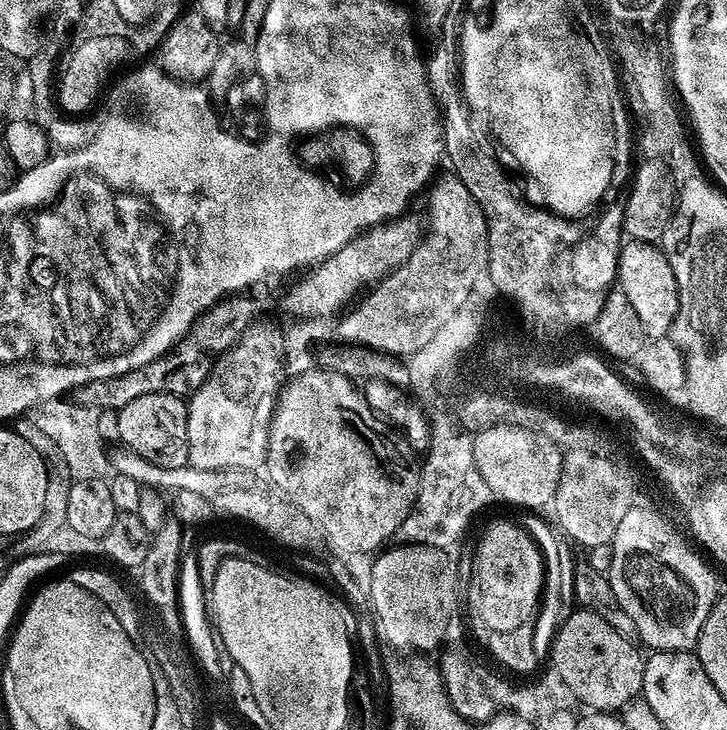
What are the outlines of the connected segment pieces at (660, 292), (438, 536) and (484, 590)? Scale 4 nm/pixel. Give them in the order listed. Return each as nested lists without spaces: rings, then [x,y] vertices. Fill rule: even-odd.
[[[641,240],[625,243],[620,249],[620,261],[617,266],[618,288],[630,298],[638,318],[642,322],[642,330],[649,341],[663,340],[672,331],[672,323],[678,314],[680,299],[678,298],[678,282],[674,278],[674,270],[670,270],[670,262],[666,262],[663,251],[656,244],[643,244]]]
[[[459,431],[457,436],[440,436],[440,444],[430,444],[424,460],[424,468],[419,469],[420,489],[416,495],[416,504],[402,522],[398,536],[404,544],[425,544],[441,550],[451,549],[451,544],[468,528],[475,512],[480,512],[494,500],[490,486],[483,477],[481,467],[474,454],[473,437],[467,431]]]
[[[500,520],[497,524],[490,525],[476,544],[474,568],[480,571],[478,599],[482,602],[481,614],[488,632],[517,629],[522,622],[536,616],[545,586],[545,562],[535,541],[519,523],[511,524],[508,520]]]

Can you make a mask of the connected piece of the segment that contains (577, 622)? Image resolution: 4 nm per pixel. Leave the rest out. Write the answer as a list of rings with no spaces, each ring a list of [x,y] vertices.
[[[583,606],[577,607],[569,616],[561,619],[559,627],[556,629],[551,644],[550,660],[555,665],[559,665],[560,673],[564,675],[564,681],[567,683],[577,701],[585,709],[594,712],[613,713],[628,704],[629,701],[637,699],[644,690],[644,661],[645,657],[640,656],[641,649],[637,645],[626,642],[606,618],[602,618],[598,613],[593,612],[591,608]]]

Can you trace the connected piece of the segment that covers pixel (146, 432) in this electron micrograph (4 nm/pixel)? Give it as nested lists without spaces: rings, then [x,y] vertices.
[[[142,394],[130,406],[118,409],[120,444],[127,451],[146,458],[146,462],[154,462],[154,466],[185,467],[188,464],[187,414],[188,404],[179,396]]]

